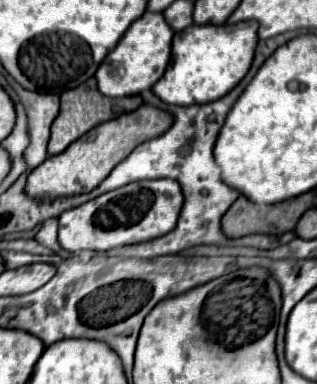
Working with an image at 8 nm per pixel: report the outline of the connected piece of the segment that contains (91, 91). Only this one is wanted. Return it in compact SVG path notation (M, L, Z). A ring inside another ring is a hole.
M94 78L86 80L82 86L68 90L66 94L62 94L60 98L60 114L58 118L52 122L52 134L50 134L50 142L48 142L48 154L56 156L62 150L66 150L74 140L78 140L82 134L86 134L88 130L92 130L94 126L108 122L112 118L116 118L118 114L130 112L134 108L138 108L142 104L140 96L130 96L130 98L106 98L102 94L98 94L96 82Z

